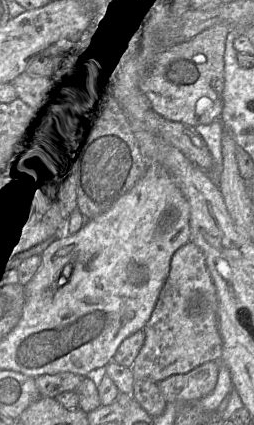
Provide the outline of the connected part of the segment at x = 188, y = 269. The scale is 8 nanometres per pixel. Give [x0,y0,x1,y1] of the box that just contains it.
[131,241,223,384]

